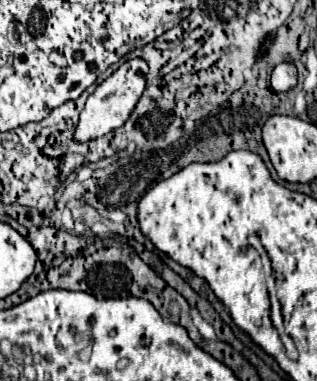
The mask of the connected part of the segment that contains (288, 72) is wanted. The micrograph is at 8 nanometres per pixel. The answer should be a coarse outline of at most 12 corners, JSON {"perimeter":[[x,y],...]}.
{"perimeter":[[278,64],[272,72],[272,88],[286,92],[294,88],[294,64]]}

